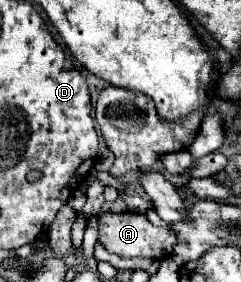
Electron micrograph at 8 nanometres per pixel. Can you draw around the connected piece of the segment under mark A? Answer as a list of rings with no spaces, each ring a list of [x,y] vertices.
[[[121,212],[121,214],[103,214],[99,216],[99,242],[103,242],[105,250],[111,254],[117,254],[121,258],[153,258],[163,260],[169,258],[173,252],[173,246],[177,242],[177,234],[171,226],[159,228],[153,226],[143,214],[137,212]]]

